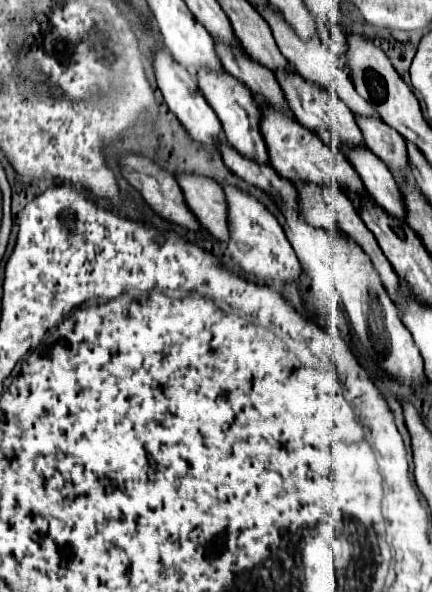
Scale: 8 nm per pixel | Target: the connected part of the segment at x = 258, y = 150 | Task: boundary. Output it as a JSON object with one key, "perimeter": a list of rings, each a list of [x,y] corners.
{"perimeter":[[[199,71],[197,83],[199,83],[199,89],[203,91],[207,103],[215,111],[215,115],[219,115],[219,121],[223,123],[223,133],[225,133],[227,141],[239,153],[247,155],[249,159],[255,159],[259,163],[269,163],[267,147],[259,133],[261,111],[255,103],[255,97],[251,95],[251,91],[247,91],[247,87],[243,87],[243,83],[239,83],[233,75],[227,75],[227,71],[223,71],[223,75],[215,75],[215,71]]]}

